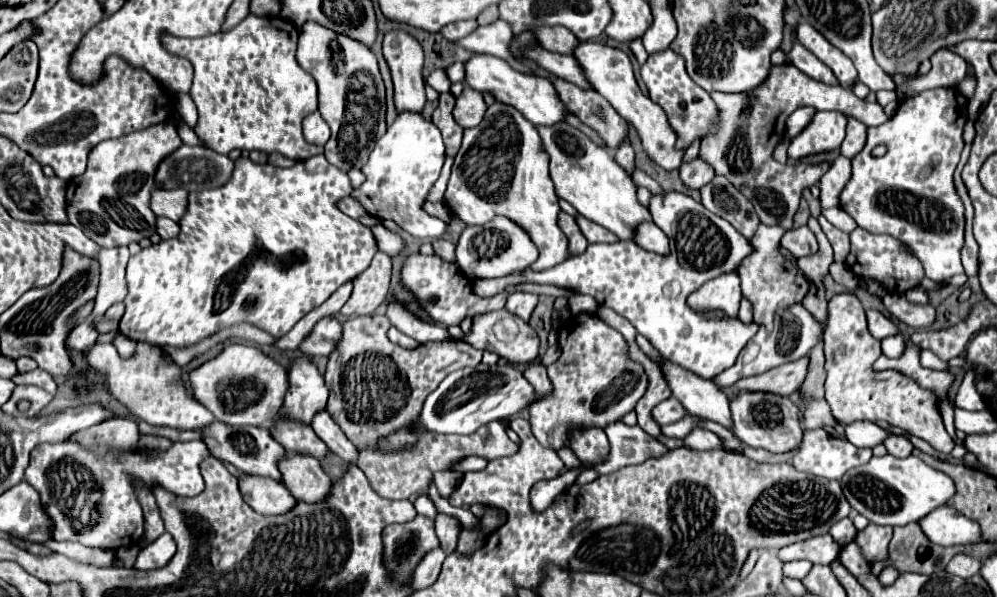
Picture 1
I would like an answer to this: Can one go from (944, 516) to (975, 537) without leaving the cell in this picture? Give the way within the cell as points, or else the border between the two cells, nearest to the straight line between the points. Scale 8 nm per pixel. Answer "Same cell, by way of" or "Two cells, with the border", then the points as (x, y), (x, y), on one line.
Same cell, by way of (960, 529)

